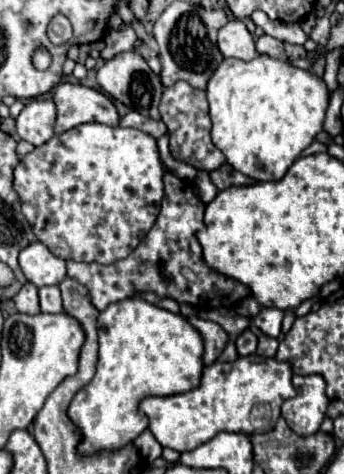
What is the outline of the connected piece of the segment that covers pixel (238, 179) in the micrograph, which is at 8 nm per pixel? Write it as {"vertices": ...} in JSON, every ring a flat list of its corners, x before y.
{"vertices":[[223,164,221,168,209,172,211,182,217,186,217,190,225,190,229,186,243,186,243,184,251,184,253,180,249,180,245,174,233,170,229,164]]}

